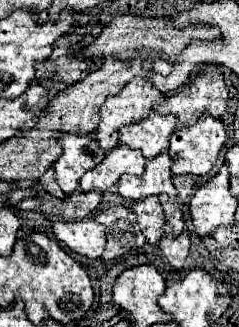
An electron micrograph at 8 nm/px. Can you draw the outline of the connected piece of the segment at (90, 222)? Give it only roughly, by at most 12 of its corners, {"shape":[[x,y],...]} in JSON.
{"shape":[[92,217],[56,221],[56,239],[74,253],[98,259],[106,245],[104,225]]}

